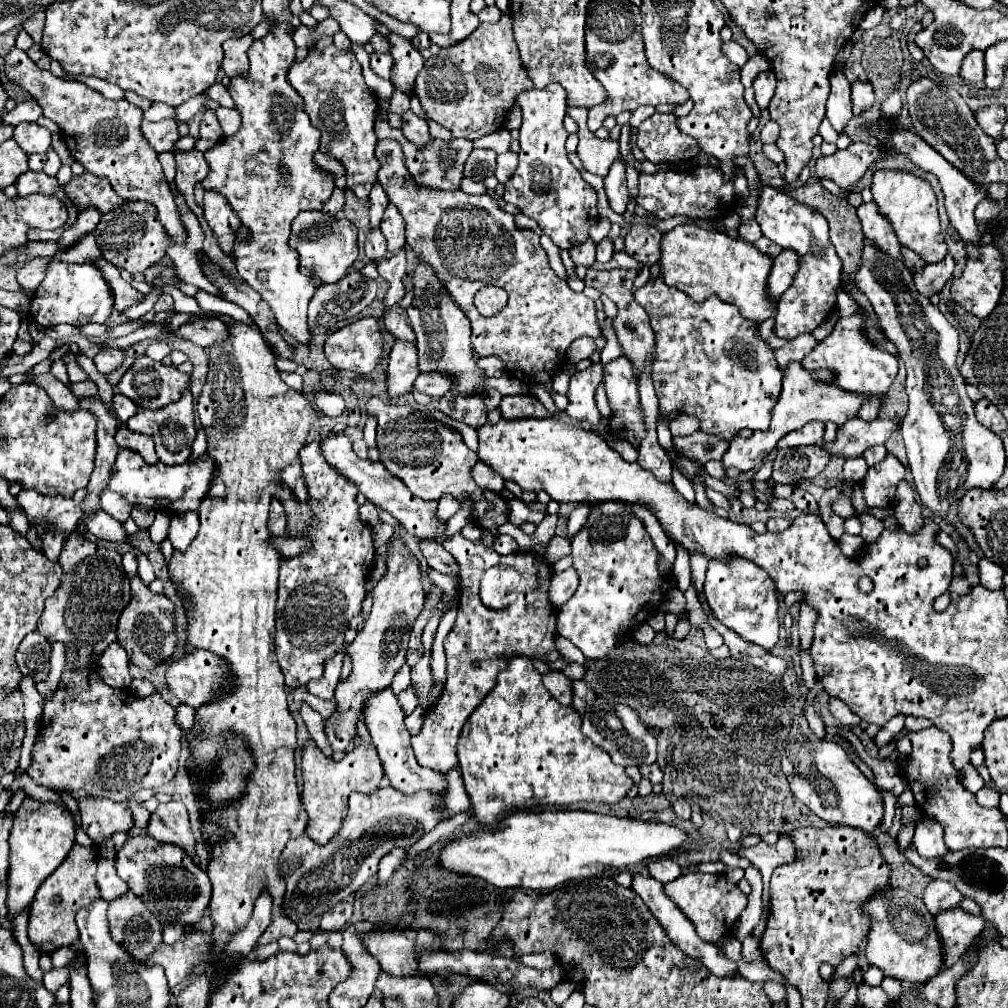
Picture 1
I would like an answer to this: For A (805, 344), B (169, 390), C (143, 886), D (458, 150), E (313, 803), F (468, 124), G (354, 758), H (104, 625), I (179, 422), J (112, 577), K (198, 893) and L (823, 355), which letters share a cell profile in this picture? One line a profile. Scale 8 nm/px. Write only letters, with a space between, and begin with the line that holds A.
A
B
C K
D
E G
F
H J
I
L

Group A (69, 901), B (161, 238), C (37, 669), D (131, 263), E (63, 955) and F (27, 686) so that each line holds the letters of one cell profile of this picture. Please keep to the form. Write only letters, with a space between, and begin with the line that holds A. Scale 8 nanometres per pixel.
A
B D
C
E
F

